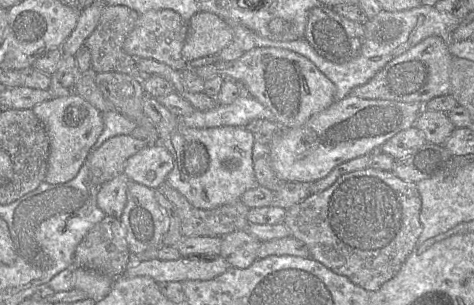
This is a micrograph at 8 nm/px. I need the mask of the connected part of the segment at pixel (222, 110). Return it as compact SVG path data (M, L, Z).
M239 96L230 105L217 105L208 111L195 110L190 115L176 116L190 128L213 128L219 126L246 127L256 119L275 121L274 114L257 99Z

